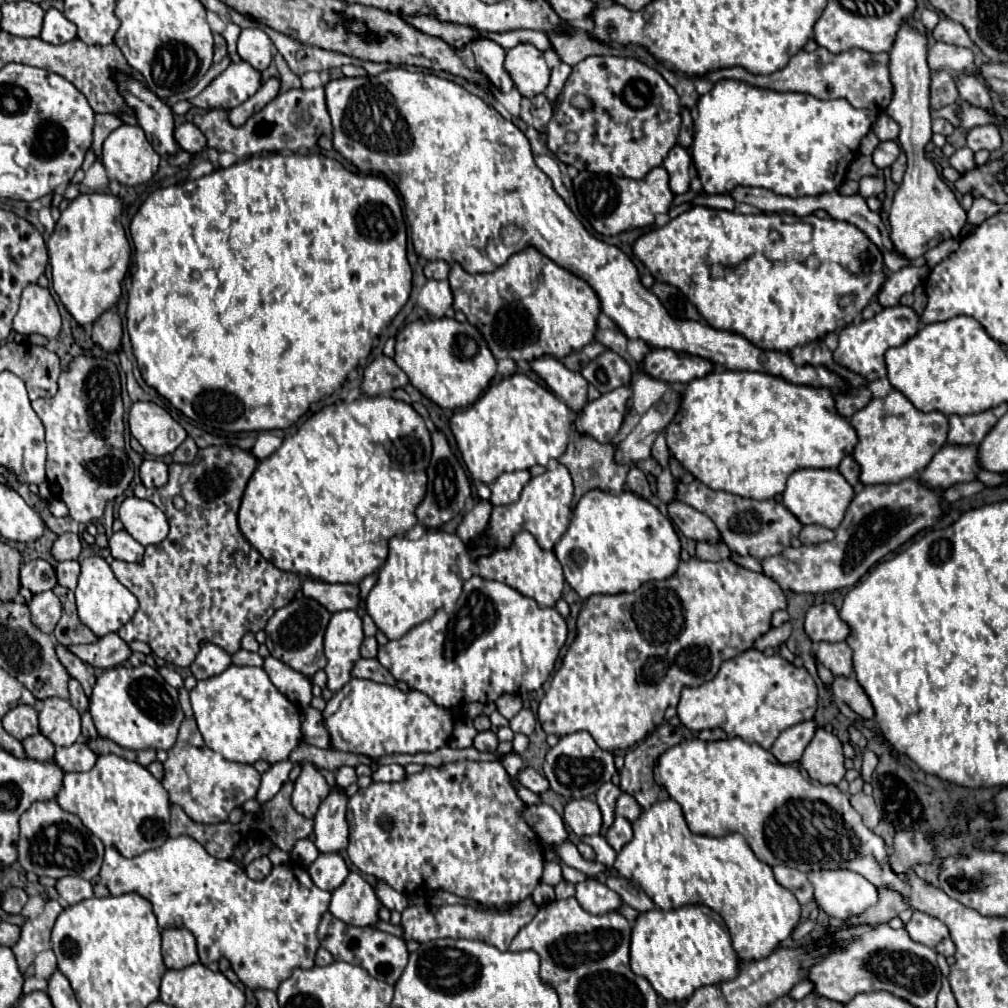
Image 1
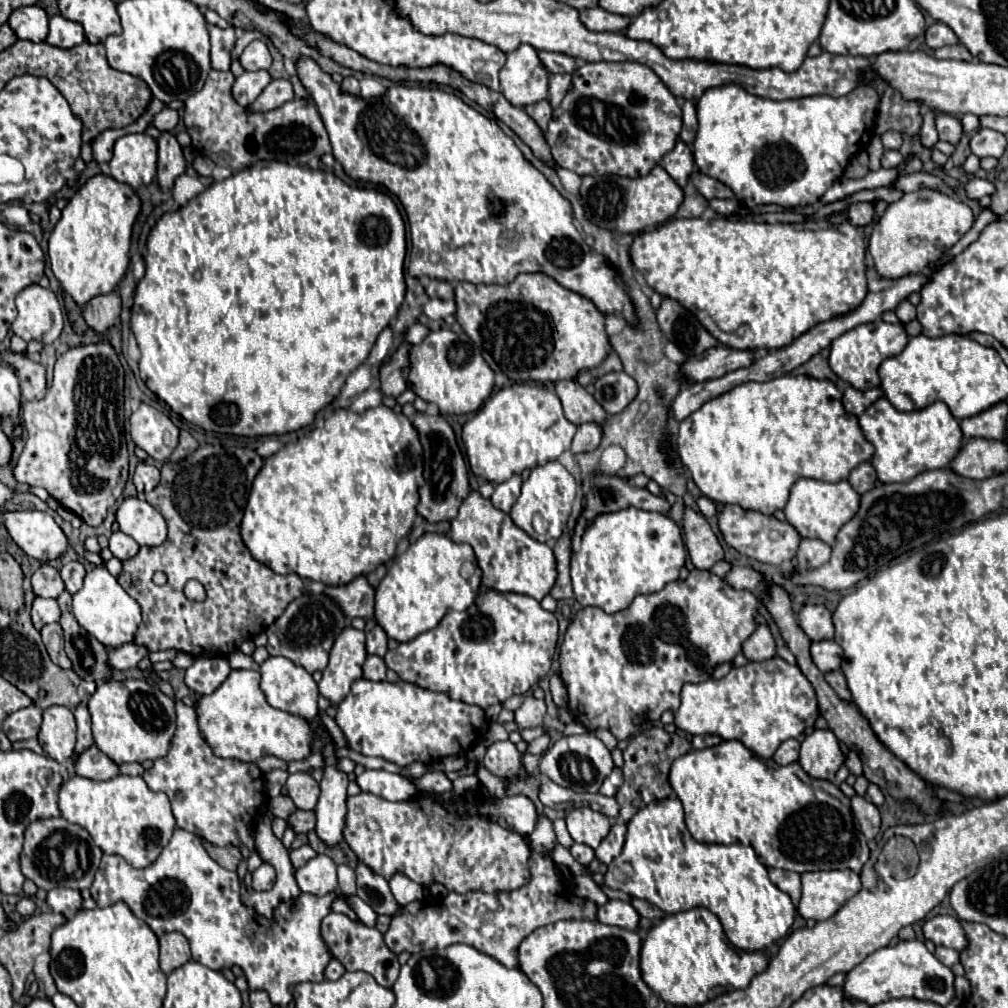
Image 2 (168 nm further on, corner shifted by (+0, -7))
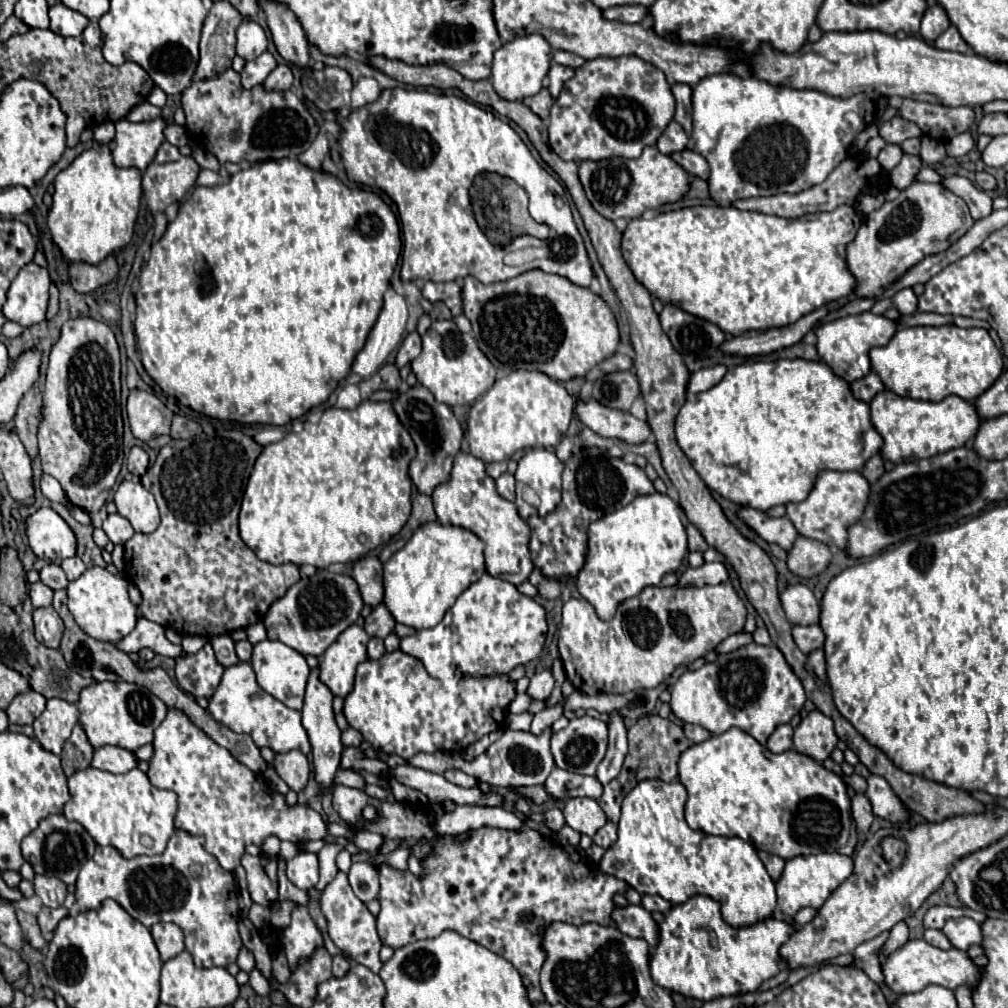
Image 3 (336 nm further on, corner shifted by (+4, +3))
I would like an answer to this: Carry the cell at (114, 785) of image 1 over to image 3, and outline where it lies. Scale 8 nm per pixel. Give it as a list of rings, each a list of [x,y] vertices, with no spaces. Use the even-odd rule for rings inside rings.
[[[86,768],[68,778],[70,802],[64,806],[64,816],[82,824],[100,846],[114,846],[126,858],[142,854],[162,854],[168,838],[174,832],[176,794],[154,788],[148,776],[134,768],[126,774],[112,774],[98,768]],[[144,836],[152,838],[152,846],[144,844]]]

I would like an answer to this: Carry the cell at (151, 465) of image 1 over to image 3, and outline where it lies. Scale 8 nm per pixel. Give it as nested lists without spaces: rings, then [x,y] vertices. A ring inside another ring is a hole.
[[[134,446],[128,454],[128,470],[132,472],[134,478],[140,478],[146,474],[146,468],[148,468],[148,454],[140,446]]]

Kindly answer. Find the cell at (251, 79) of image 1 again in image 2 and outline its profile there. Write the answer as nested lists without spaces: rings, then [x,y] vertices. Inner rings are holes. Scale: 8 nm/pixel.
[[[256,70],[256,72],[244,72],[234,80],[232,86],[232,96],[240,106],[252,104],[258,94],[270,84],[270,74],[266,70]]]

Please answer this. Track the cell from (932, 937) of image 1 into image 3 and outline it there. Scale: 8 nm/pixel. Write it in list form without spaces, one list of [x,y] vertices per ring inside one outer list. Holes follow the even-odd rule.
[[[954,918],[948,920],[942,928],[952,946],[968,950],[974,944],[982,944],[982,928],[972,918]]]

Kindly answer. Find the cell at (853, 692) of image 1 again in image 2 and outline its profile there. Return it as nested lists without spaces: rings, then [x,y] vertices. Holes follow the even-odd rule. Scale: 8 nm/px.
[[[840,670],[826,674],[826,682],[834,688],[834,692],[836,692],[842,700],[852,702],[852,694],[850,694],[850,690],[848,690],[848,686],[846,686],[846,678],[844,678],[844,674],[842,674]]]

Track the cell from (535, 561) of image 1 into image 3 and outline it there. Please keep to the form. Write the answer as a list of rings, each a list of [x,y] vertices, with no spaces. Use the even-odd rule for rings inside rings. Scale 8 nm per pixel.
[[[460,450],[454,458],[450,480],[434,488],[432,502],[434,502],[438,522],[462,526],[474,532],[486,544],[484,556],[486,556],[488,574],[502,578],[510,584],[520,584],[530,576],[530,572],[534,570],[528,552],[530,528],[520,518],[516,504],[498,496],[494,478],[486,474],[486,466],[480,458]]]

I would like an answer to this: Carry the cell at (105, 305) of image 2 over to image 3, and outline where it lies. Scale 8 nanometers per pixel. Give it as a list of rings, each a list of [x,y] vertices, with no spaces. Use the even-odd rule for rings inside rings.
[[[110,254],[100,264],[88,264],[88,262],[72,262],[68,266],[70,272],[70,284],[76,292],[92,292],[94,288],[110,282],[116,278],[118,264],[114,256]]]

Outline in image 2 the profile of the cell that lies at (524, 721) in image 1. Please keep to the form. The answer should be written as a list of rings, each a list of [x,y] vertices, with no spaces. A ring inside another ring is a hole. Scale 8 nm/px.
[[[526,696],[524,704],[514,712],[514,722],[518,724],[518,730],[536,728],[542,724],[544,714],[546,714],[544,700],[536,700],[534,696]]]

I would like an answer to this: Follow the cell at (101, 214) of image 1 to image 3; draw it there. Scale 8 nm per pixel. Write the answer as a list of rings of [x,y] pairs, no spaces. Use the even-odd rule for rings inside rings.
[[[108,144],[88,148],[76,156],[74,162],[56,176],[54,186],[56,192],[48,212],[48,228],[68,262],[86,260],[88,264],[98,264],[110,252],[130,242],[140,208],[142,174],[138,168],[114,166]]]

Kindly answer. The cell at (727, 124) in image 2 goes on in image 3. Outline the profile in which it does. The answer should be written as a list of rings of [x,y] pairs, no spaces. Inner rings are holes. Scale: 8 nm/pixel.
[[[712,74],[692,88],[692,140],[694,150],[710,164],[710,198],[728,206],[752,196],[796,194],[822,184],[826,176],[846,158],[846,150],[856,134],[864,130],[876,114],[874,94],[856,94],[848,100],[828,96],[818,90],[792,90],[772,86],[758,78],[740,78],[736,74]]]

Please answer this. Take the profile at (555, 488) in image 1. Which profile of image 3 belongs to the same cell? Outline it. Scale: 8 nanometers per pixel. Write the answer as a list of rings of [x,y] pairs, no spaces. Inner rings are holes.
[[[530,448],[530,450],[526,450],[526,454],[518,460],[518,468],[516,468],[516,474],[514,474],[514,478],[516,478],[516,506],[518,506],[518,512],[520,512],[522,518],[528,518],[532,514],[532,506],[522,500],[522,488],[520,488],[520,484],[530,486],[530,488],[534,488],[538,492],[542,504],[536,508],[536,514],[546,516],[548,512],[552,512],[556,508],[556,504],[560,500],[562,470],[564,470],[562,462],[556,458],[554,452],[550,452],[546,448]]]

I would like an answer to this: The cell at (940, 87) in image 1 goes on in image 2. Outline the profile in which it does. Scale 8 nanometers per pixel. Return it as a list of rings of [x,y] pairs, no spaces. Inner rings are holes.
[[[926,106],[924,110],[926,110],[926,112],[924,112],[924,122],[922,122],[922,130],[920,130],[920,142],[922,142],[926,148],[930,148],[930,146],[938,140],[938,132],[936,132],[936,126],[934,126],[936,112],[934,112],[930,106]]]

